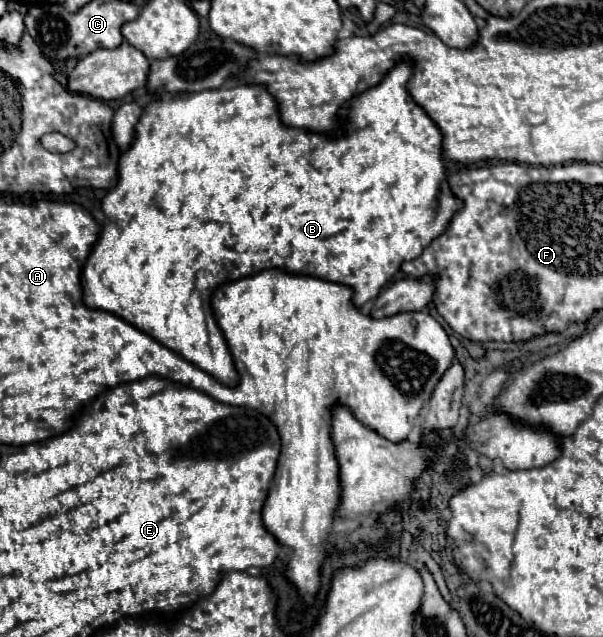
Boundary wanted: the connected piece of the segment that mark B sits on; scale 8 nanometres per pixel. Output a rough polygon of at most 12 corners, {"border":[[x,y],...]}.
{"border":[[410,59],[288,127],[146,105],[84,305],[238,379],[212,289],[376,297],[462,209]]}

